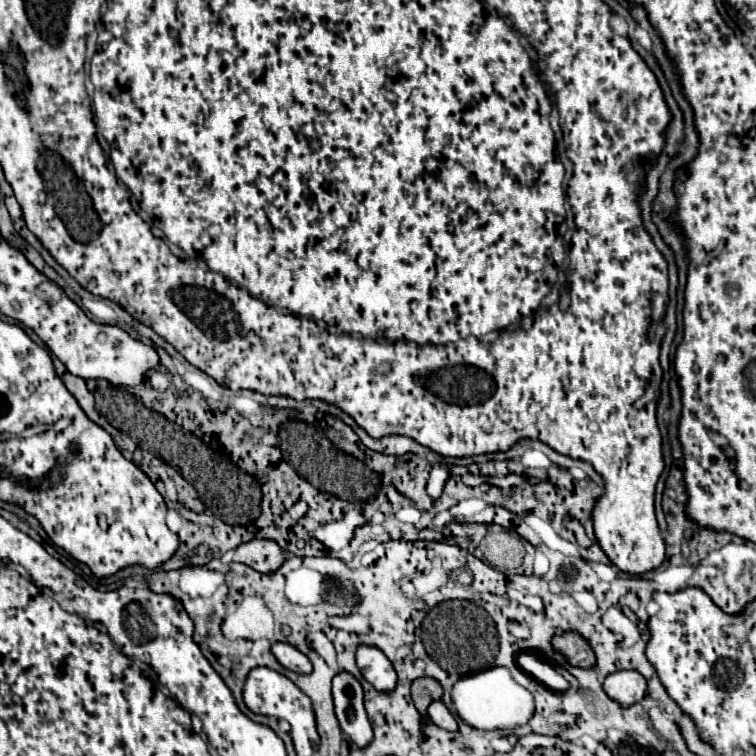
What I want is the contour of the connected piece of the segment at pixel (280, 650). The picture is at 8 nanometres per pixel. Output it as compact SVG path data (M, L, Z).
M275 642L271 646L271 652L273 652L273 656L277 658L277 662L283 668L293 670L293 672L299 672L299 674L309 674L311 672L309 658L301 650L297 650L295 646L291 646L287 642Z

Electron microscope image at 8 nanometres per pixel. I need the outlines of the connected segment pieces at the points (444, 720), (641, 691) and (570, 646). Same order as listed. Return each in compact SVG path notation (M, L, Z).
M433 700L429 704L429 708L427 708L427 714L429 714L433 724L437 724L437 726L441 726L445 730L455 730L455 726L457 726L455 718L451 716L451 712L445 708L445 704L441 700Z
M619 670L605 678L605 692L623 706L637 704L647 694L647 680L637 670Z
M565 632L559 636L553 636L553 646L555 650L559 650L561 654L567 656L567 660L573 666L583 666L583 668L593 668L597 664L595 660L595 652L589 646L589 642L579 636L577 632Z

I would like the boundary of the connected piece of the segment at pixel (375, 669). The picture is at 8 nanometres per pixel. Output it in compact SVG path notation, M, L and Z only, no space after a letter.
M361 644L357 648L357 666L365 680L369 680L377 690L393 690L397 682L397 674L389 658L377 646Z

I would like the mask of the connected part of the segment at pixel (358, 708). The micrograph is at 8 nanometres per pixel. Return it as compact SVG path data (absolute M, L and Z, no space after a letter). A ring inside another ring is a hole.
M339 672L333 678L333 700L339 726L347 740L357 748L367 746L373 738L373 730L363 708L363 688L359 680L349 672Z

